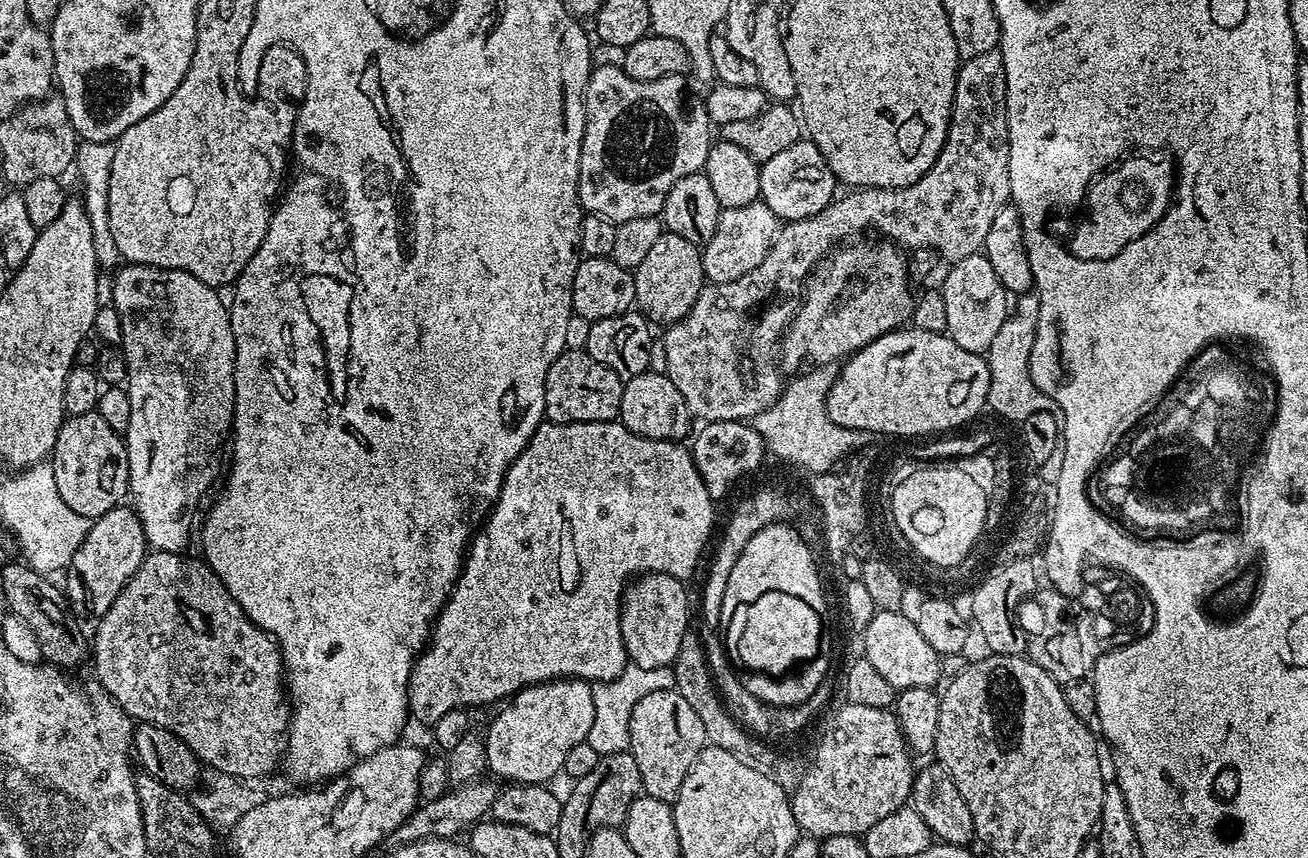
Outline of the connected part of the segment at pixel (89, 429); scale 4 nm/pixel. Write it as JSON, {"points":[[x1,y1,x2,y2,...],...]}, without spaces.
{"points":[[96,411,65,419,50,453,50,463,60,498,80,516,96,519,119,507,128,496,127,443,118,432,111,430]]}

